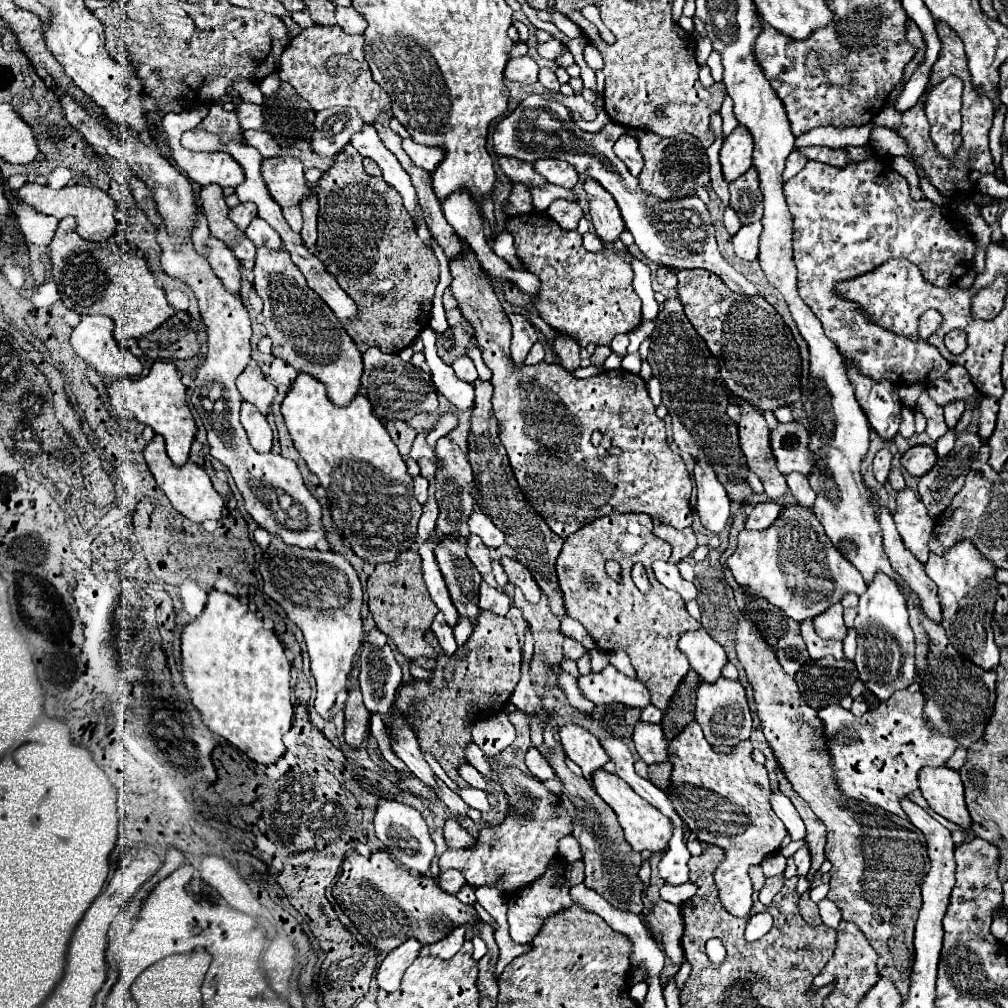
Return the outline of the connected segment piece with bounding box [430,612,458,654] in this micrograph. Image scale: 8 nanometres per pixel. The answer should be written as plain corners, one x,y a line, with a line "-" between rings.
436,614
434,616
434,622
430,626
434,630
434,634
438,636
440,640
440,646
444,648
446,654
454,654
456,652
456,638
454,638
454,628
452,626
444,626
444,614

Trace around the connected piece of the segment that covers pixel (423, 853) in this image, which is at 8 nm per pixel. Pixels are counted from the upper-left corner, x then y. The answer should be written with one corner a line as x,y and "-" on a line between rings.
380,800
378,810
374,816
374,830
376,838
382,840
386,850
408,870
414,870
418,874
428,874
430,864
436,856
436,844
428,834
428,826
422,818
422,814
406,804
394,802
394,800

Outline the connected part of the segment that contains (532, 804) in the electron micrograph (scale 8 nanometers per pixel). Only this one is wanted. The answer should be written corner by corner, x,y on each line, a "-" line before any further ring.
500,768
498,776
502,790
510,796
512,810
508,818
498,826
480,830
478,848
446,850
440,856
440,870
460,870
466,882
476,888
484,882
492,884
496,876
506,874
502,890
510,894
544,874
550,860
558,856
558,838
572,832
572,820
568,814
556,814
554,806
558,798
540,780
522,774
518,768

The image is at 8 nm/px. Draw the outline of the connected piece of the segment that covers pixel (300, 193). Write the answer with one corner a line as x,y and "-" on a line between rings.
278,156
262,160
262,178
278,206
300,204
308,192
304,166
294,156

